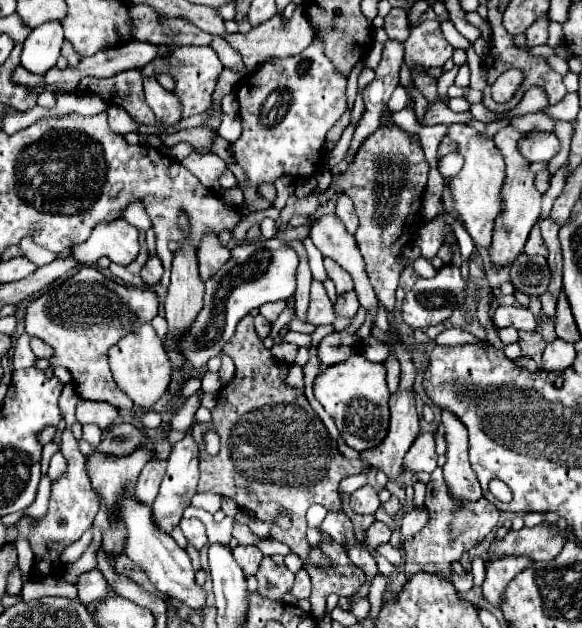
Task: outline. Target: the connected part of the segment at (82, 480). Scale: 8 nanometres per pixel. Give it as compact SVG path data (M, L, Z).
M68 383L60 395L60 409L62 409L62 415L66 421L66 429L62 431L60 437L60 451L68 461L68 471L58 481L52 483L52 497L50 497L48 513L36 523L32 523L30 519L24 519L24 517L16 523L18 535L26 537L30 541L30 547L34 549L34 555L36 555L34 571L42 577L62 573L62 567L58 561L62 549L82 537L82 533L92 525L92 521L98 513L98 505L100 505L96 493L92 491L92 487L88 483L88 475L84 475L84 455L80 453L78 441L74 439L71 431L72 423L76 421L76 401L78 401L78 395L74 391L74 385Z

